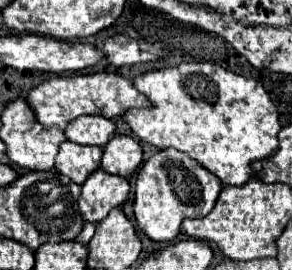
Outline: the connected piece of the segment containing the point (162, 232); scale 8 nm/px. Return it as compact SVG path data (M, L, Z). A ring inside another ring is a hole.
M160 149L138 171L134 217L142 233L154 241L172 241L180 233L180 223L186 217L204 217L212 211L222 181L208 173L198 161L176 149Z

